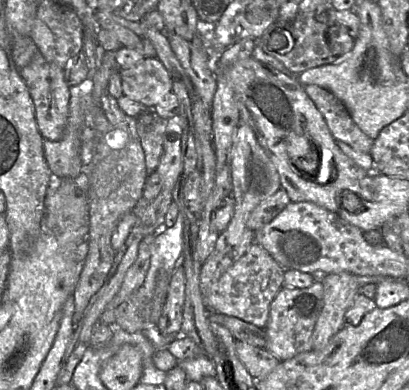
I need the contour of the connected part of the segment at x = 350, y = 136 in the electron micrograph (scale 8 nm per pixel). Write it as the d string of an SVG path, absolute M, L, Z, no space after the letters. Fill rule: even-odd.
M313 84L303 87L322 114L334 139L348 144L356 151L369 154L374 139L358 127L345 105L325 88Z

